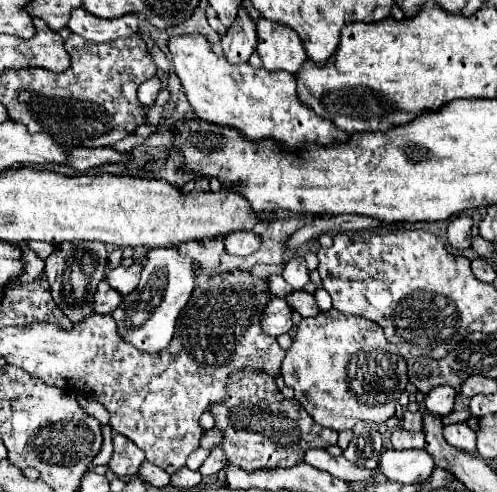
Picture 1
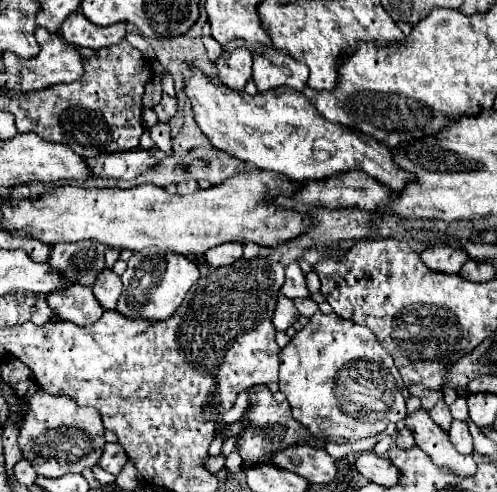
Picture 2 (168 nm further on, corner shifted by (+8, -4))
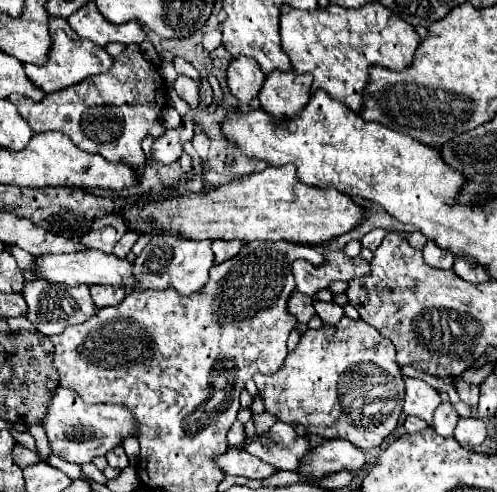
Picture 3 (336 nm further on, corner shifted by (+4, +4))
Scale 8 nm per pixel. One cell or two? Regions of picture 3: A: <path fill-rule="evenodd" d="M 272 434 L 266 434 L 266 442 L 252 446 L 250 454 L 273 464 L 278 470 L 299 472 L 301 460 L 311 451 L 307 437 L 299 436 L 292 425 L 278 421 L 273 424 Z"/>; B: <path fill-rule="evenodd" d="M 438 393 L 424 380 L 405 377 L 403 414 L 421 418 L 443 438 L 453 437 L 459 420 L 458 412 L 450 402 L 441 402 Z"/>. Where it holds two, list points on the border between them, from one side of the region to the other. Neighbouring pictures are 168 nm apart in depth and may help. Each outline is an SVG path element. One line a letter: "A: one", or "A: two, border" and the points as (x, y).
A: one
B: two, border (441, 402), (432, 414), (434, 429)

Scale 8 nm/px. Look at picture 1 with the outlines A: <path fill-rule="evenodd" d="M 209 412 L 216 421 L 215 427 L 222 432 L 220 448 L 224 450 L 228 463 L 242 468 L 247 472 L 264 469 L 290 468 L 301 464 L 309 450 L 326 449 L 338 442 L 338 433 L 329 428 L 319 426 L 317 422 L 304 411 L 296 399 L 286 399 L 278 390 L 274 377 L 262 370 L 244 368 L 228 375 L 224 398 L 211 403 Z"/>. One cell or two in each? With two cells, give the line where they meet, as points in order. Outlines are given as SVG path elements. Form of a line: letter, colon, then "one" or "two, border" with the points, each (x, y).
A: one

